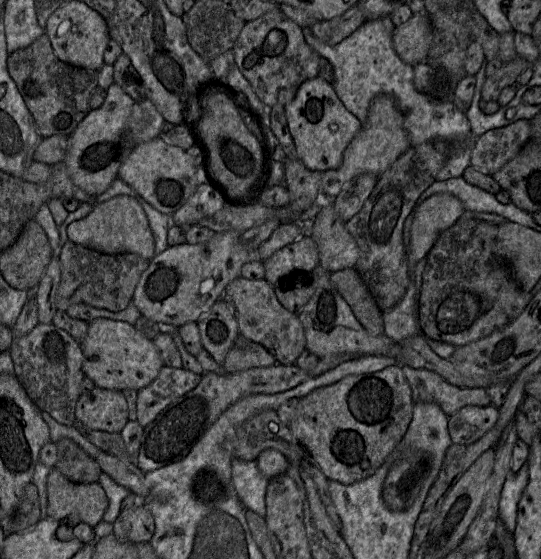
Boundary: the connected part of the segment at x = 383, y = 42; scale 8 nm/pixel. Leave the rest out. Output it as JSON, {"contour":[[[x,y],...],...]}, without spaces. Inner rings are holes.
{"contour":[[[381,18],[365,21],[355,32],[335,46],[318,40],[309,27],[302,30],[307,44],[332,64],[332,86],[345,108],[355,115],[362,125],[366,122],[372,99],[379,94],[392,96],[404,118],[409,110],[432,105],[428,103],[426,94],[421,94],[415,89],[413,66],[404,63],[398,57],[392,43],[394,29],[389,32]]]}

